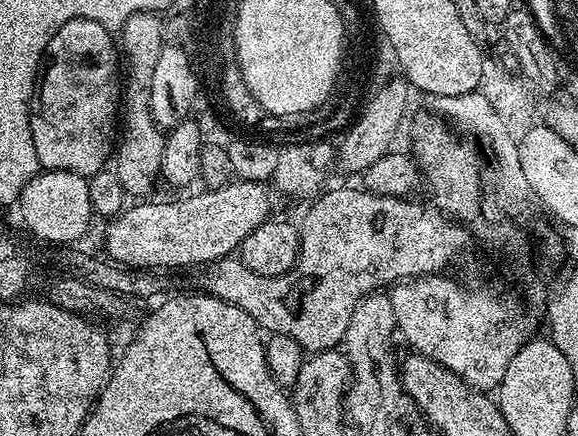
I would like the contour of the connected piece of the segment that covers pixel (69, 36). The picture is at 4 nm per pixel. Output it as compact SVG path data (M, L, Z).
M71 19L71 23L63 23L63 27L55 31L45 49L43 68L29 107L31 139L35 139L37 164L42 170L58 169L90 175L99 172L108 157L110 160L115 145L115 126L119 121L119 98L123 93L122 86L117 86L117 61L119 65L114 34L95 23L95 19Z

